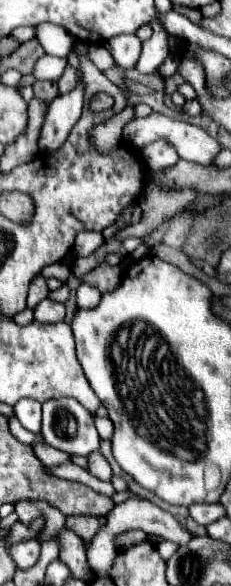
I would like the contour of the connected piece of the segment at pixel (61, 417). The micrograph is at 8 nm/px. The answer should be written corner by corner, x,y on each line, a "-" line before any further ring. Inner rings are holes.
52,399
42,405
42,429
44,441
68,455
88,455
100,447
100,437
88,413
78,401

